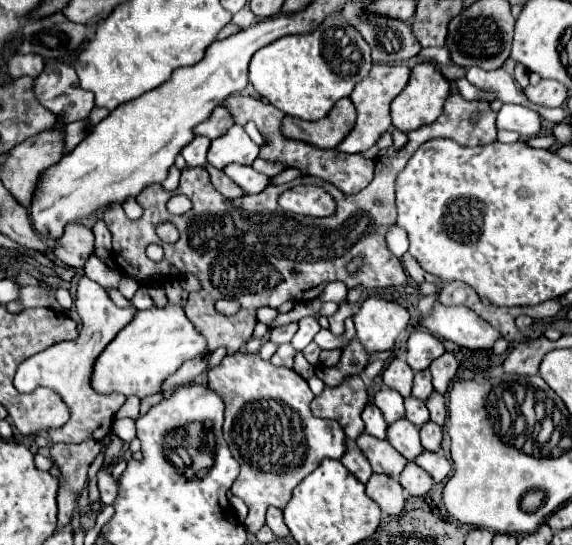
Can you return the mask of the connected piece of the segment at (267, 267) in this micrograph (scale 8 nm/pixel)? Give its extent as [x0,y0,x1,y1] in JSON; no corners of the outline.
[105,93,495,355]

